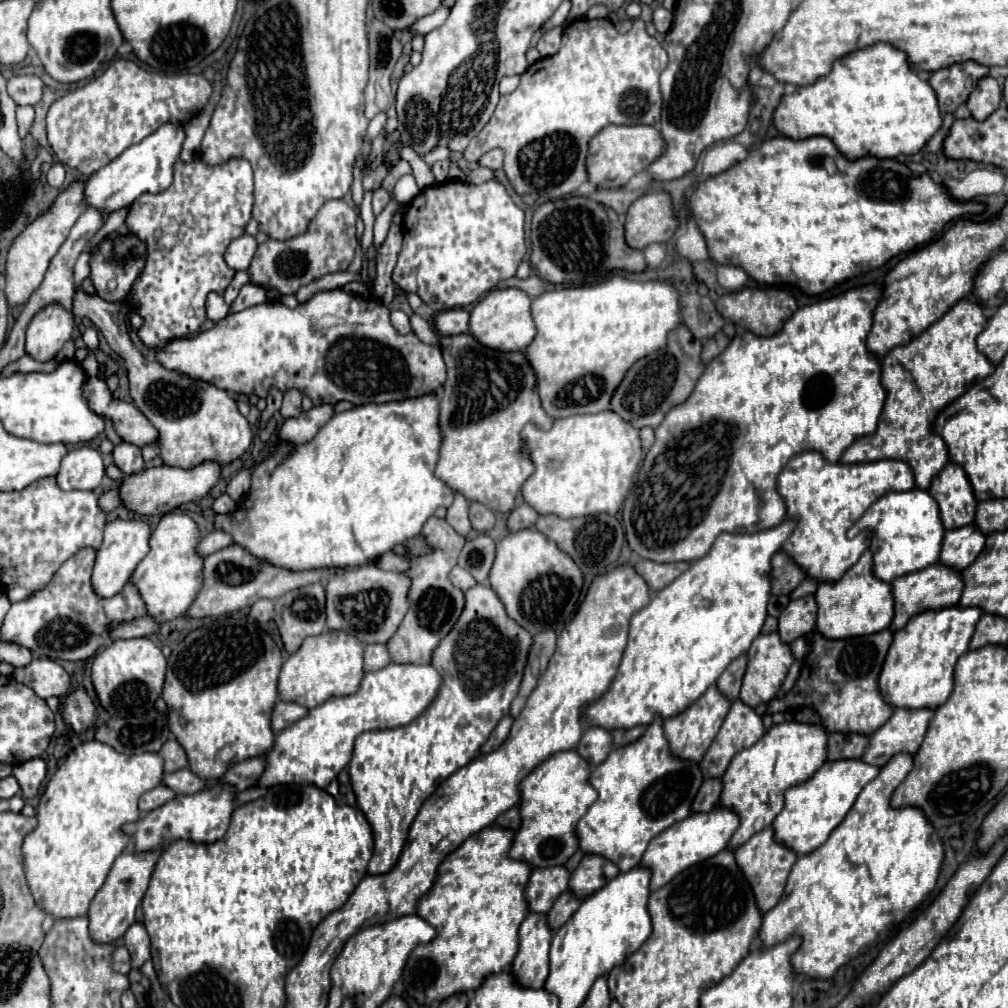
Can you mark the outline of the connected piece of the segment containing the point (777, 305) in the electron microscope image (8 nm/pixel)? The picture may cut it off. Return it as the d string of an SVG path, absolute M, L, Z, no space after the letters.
M744 288L740 292L724 294L716 300L716 310L722 318L732 320L736 326L742 326L744 330L754 332L756 336L772 336L776 334L784 322L794 314L796 300L780 288Z

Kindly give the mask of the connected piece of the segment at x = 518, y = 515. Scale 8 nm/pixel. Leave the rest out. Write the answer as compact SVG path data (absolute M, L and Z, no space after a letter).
M522 504L522 506L518 506L510 512L506 526L508 526L510 532L518 532L522 528L532 528L536 524L536 520L538 520L536 510L530 508L528 504Z

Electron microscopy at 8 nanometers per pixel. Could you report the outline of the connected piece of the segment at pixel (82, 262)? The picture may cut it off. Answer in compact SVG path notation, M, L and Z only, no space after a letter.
M82 254L80 258L78 258L78 262L76 262L76 268L74 268L74 288L78 290L80 288L80 284L88 278L88 274L90 274L90 266L88 266L88 258L90 258L90 254Z

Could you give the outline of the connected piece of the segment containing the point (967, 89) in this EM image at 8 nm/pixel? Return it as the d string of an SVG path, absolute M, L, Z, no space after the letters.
M968 60L934 72L928 82L932 84L938 96L940 110L946 114L946 112L954 112L960 104L964 104L970 92L974 90L974 86L978 84L978 80L982 80L988 74L990 70L986 66Z

